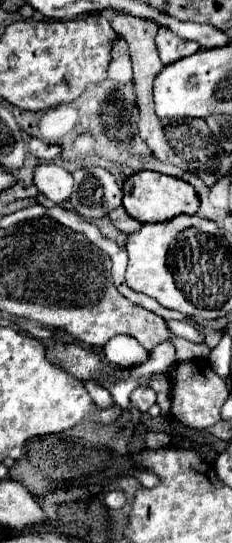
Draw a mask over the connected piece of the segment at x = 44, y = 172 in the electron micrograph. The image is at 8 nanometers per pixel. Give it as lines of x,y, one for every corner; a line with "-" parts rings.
44,163
34,169
34,185
48,201
64,203
70,199
74,179
66,169
54,163

